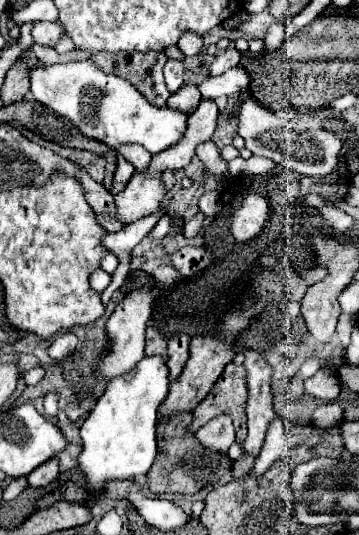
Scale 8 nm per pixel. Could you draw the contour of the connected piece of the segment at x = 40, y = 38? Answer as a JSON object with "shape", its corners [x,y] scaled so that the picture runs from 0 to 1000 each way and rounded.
{"shape":[[[100,41],[89,52],[95,79],[123,82],[123,86],[150,86],[178,64],[184,56],[167,41]]]}

